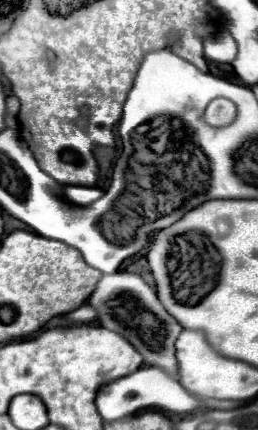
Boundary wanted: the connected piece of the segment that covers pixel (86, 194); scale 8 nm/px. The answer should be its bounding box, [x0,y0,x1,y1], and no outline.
[64,186,104,206]

